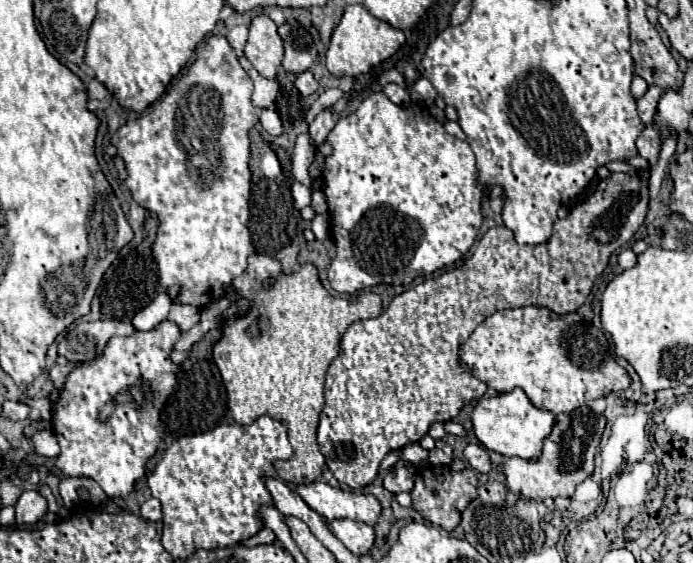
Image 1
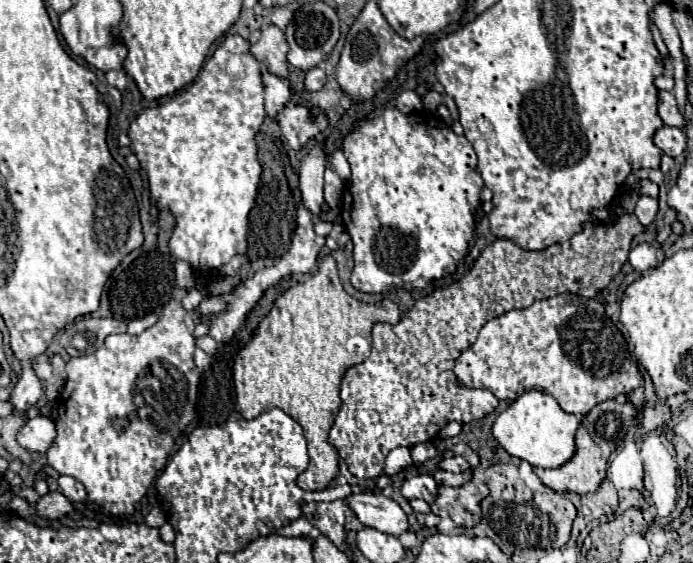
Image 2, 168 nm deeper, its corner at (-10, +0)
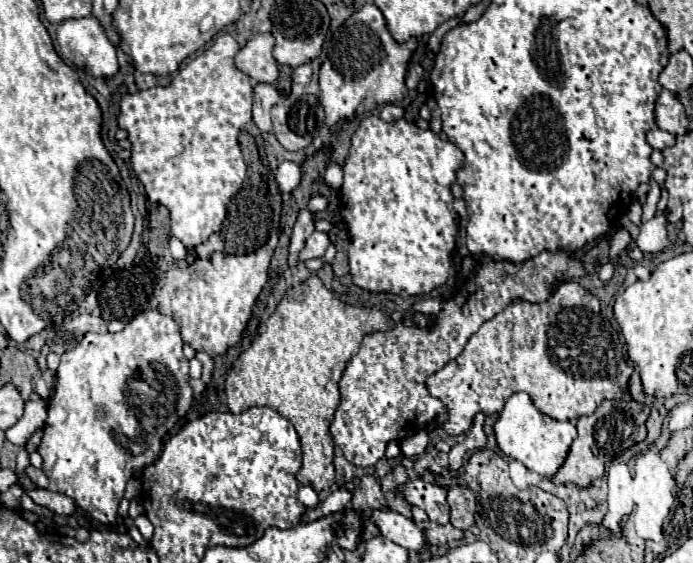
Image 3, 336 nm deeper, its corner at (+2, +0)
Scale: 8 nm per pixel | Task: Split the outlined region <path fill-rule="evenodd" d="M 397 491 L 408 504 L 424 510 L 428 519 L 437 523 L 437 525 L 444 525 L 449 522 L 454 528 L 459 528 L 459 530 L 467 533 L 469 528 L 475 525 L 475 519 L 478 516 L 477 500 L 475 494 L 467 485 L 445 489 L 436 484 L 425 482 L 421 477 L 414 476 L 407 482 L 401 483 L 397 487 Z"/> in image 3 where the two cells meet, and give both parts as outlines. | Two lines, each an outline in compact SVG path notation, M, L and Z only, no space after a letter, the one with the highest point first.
M414 476L407 482L401 483L397 487L397 491L408 504L424 510L430 521L437 523L437 525L449 522L447 489Z
M460 485L447 489L447 505L449 508L449 523L454 528L468 533L469 528L475 525L477 500L467 485Z

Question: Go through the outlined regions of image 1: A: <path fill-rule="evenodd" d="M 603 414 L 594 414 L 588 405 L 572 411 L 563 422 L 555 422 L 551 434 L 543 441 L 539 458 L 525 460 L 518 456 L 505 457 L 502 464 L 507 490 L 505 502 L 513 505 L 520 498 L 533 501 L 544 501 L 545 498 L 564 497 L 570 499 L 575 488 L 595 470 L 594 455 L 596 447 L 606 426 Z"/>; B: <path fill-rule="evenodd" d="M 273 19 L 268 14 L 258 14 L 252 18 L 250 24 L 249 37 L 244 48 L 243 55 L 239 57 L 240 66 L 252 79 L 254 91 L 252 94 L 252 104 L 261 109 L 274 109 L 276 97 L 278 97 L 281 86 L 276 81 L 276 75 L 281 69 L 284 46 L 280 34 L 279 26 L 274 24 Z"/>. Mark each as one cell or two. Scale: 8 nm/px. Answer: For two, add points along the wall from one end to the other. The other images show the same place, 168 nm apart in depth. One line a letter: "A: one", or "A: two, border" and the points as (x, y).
A: one
B: two, border (244, 54), (258, 72), (265, 77), (274, 79)

